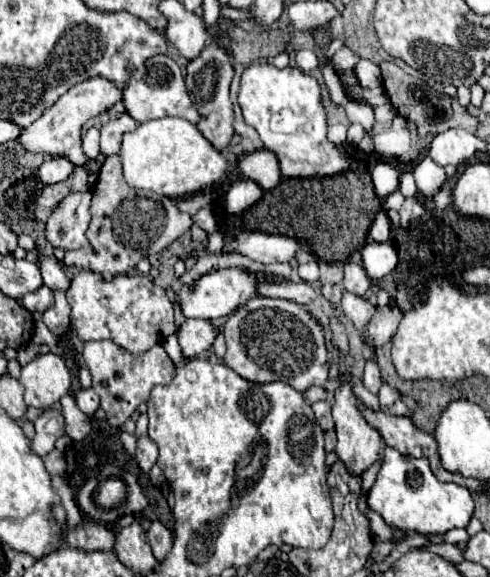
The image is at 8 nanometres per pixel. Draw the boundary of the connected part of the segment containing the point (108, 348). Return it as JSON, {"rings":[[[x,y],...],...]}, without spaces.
{"rings":[[[105,339],[85,341],[83,359],[93,375],[93,389],[101,397],[101,407],[105,409],[109,423],[115,427],[123,425],[131,417],[131,413],[139,407],[139,403],[145,403],[149,399],[151,389],[155,385],[169,383],[173,379],[173,369],[175,369],[175,363],[169,359],[161,343],[153,345],[153,349],[141,355],[133,355],[121,349],[113,341],[105,341]]]}

